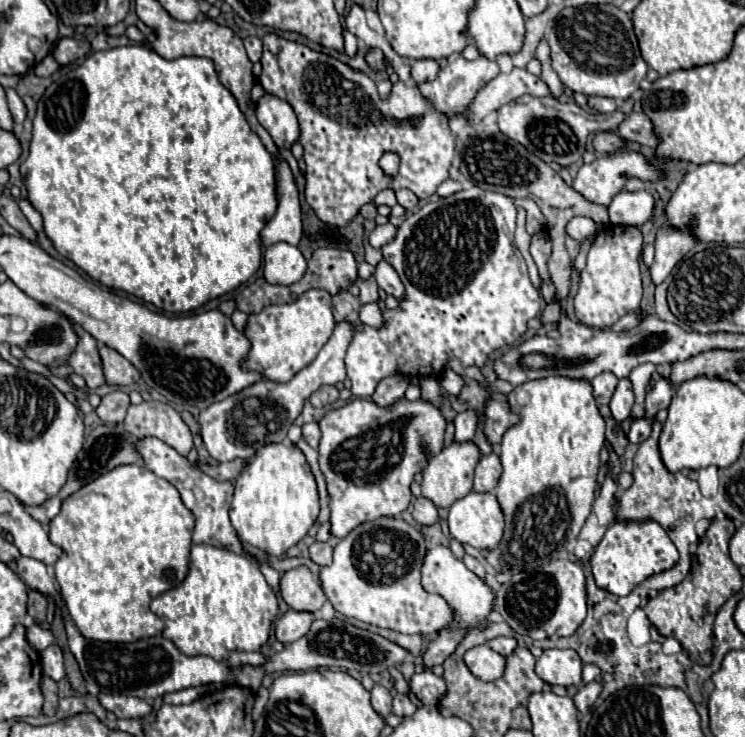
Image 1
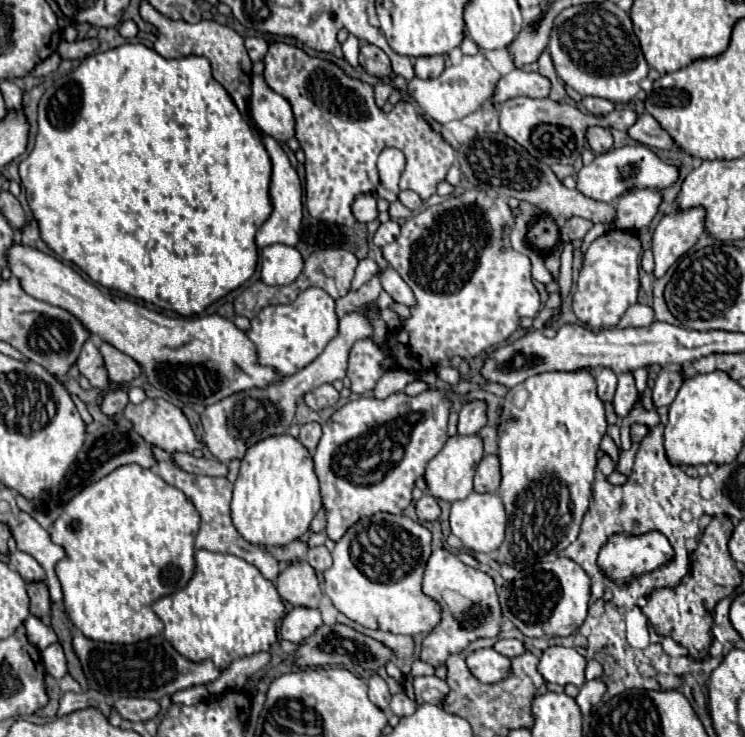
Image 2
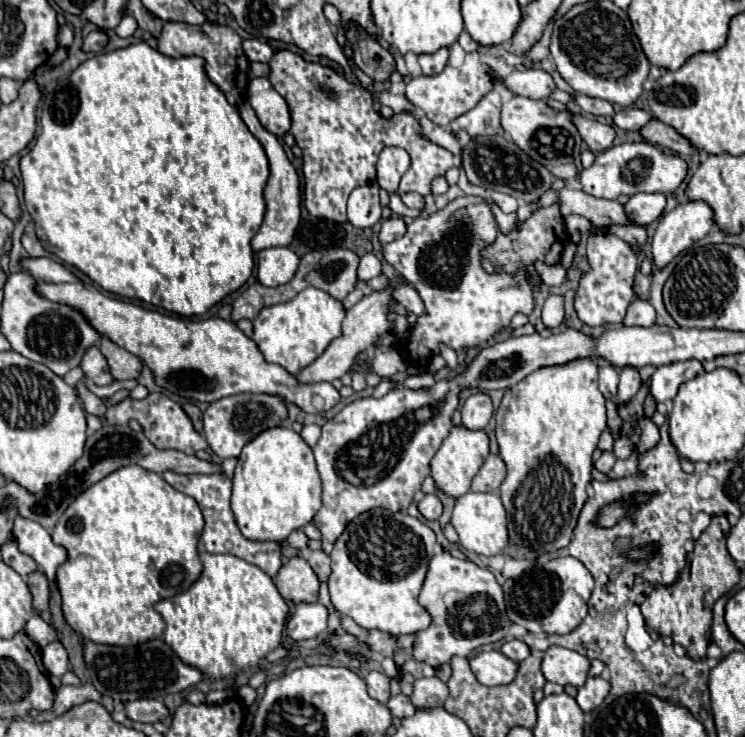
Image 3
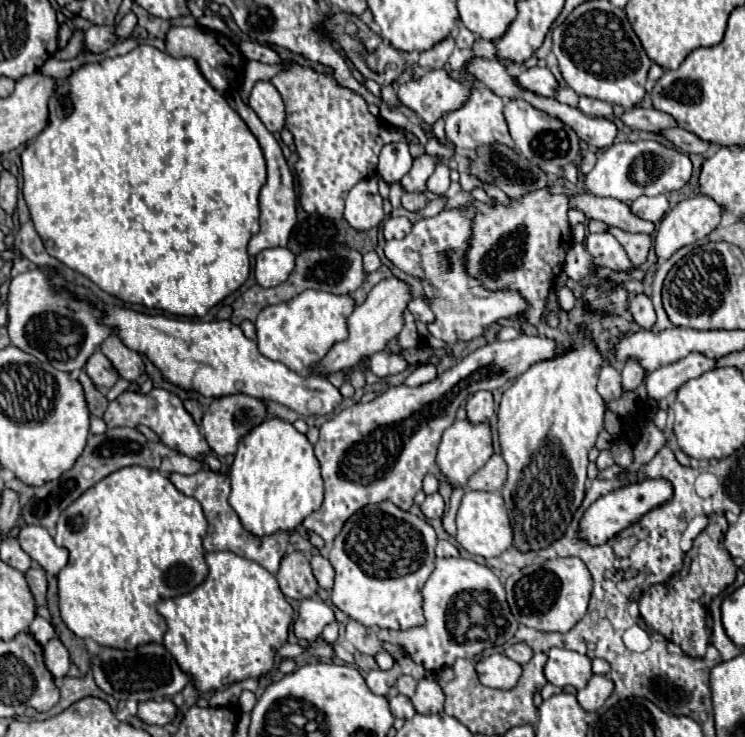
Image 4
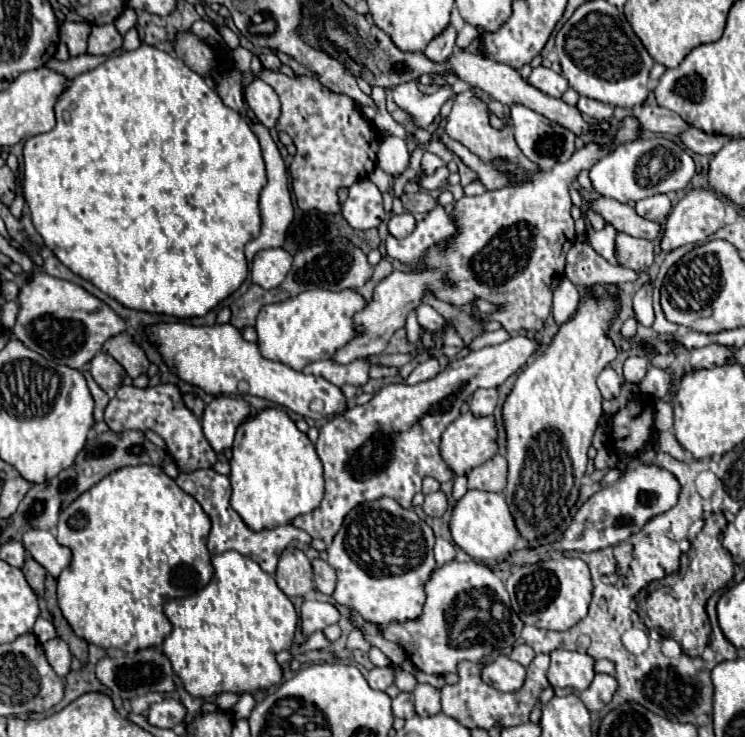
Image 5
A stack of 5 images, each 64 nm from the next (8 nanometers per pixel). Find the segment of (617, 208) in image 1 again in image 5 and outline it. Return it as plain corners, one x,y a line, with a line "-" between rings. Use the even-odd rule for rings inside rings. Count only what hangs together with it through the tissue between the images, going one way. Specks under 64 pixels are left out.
656,194
656,196
650,196
650,198
636,202
636,212
642,218
654,220
658,224
666,222
666,216
670,214
670,210
672,210
672,204
670,204
670,198
666,194

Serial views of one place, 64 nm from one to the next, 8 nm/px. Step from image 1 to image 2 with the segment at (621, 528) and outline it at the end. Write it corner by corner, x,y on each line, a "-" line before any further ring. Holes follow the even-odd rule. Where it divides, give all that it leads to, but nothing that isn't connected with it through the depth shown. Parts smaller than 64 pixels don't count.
648,532
644,536
622,536
616,534
608,540
608,544
602,548
598,556
598,564
616,584
628,582
632,576
640,576
644,572
656,570
660,564
666,564
672,558
672,546
660,532

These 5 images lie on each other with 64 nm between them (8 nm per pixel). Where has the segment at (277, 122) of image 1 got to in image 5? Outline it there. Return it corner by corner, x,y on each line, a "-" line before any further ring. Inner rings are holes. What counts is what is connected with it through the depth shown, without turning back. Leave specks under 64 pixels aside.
256,78
254,82
250,82
244,88
244,98
246,98
246,104
254,110
256,118
266,128
274,128
274,124
280,116
280,100
278,100
274,88
264,84
264,80

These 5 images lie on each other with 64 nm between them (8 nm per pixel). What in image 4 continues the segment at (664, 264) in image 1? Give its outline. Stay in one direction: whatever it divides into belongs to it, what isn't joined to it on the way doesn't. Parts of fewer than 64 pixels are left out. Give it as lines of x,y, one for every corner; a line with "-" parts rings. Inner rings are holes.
704,194
690,196
672,208
656,232
658,258
670,258
678,248
704,240
722,220
722,208

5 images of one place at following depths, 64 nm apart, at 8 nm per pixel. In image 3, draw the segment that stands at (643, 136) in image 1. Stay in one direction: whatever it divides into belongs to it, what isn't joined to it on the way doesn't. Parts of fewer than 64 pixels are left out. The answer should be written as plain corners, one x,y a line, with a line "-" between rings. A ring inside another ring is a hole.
652,120
648,126
644,126
640,130
640,134
652,142
652,144
658,144
658,146
664,146
664,148
670,148
672,152
678,152
680,156
688,156
688,154
696,154
698,150
690,144
688,138
680,136
672,126
668,124
662,124
660,120

